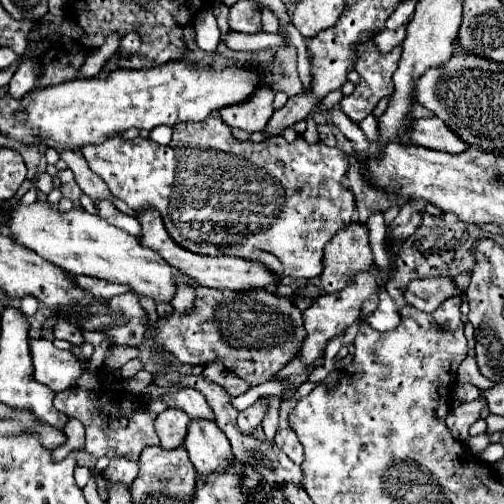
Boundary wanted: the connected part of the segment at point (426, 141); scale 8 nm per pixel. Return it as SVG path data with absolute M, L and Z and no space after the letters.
M435 116L419 118L415 122L413 132L411 132L411 142L431 148L431 150L451 152L451 154L457 154L457 152L463 152L469 148L467 144L463 144L463 140L457 134L453 134L453 130L443 120L435 118Z

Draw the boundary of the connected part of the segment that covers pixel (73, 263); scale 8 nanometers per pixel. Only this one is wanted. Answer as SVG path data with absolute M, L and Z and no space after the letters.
M37 200L33 206L17 202L11 212L9 228L15 242L27 246L41 258L71 274L129 284L131 292L135 292L137 296L147 296L157 304L171 304L171 300L175 298L177 284L173 280L173 268L165 260L161 260L157 252L139 244L139 240L129 236L125 230L113 228L111 224L101 220L101 216L93 216L85 210L75 208L69 212L59 212L55 206L49 206L43 200Z

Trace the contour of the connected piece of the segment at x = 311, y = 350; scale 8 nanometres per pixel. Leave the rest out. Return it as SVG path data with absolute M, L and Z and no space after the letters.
M371 264L369 270L365 272L357 272L351 282L341 290L341 292L335 292L335 294L321 294L319 298L313 300L313 304L303 312L303 328L307 332L303 344L301 344L301 350L299 354L277 374L277 380L285 380L289 376L297 376L297 374L303 374L307 372L307 366L313 366L315 360L319 360L323 356L323 350L325 346L329 344L329 340L333 340L335 336L343 336L345 330L355 322L359 320L361 316L361 306L363 302L369 298L369 296L379 296L381 294L381 284L379 284L379 276L381 276L381 270L377 264Z

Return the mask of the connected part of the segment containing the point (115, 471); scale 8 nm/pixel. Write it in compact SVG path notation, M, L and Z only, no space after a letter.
M123 457L113 458L111 464L107 466L107 476L109 480L121 480L125 484L131 484L137 476L139 462L137 460L128 460Z

